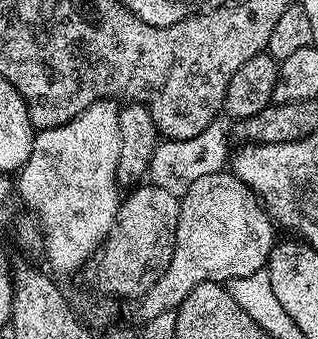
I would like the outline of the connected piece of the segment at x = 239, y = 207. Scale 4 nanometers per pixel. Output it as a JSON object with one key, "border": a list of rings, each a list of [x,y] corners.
{"border":[[[222,169],[219,172],[213,173],[211,176],[200,177],[193,185],[189,186],[179,200],[179,220],[177,221],[177,229],[175,230],[175,249],[171,253],[171,259],[167,262],[167,266],[163,268],[161,274],[156,278],[153,286],[138,300],[140,320],[146,321],[157,317],[157,313],[162,311],[175,311],[181,305],[181,301],[198,285],[198,283],[222,283],[226,284],[229,279],[237,277],[249,277],[249,273],[257,273],[264,270],[267,266],[267,259],[271,256],[271,248],[277,242],[276,224],[272,223],[271,216],[263,210],[262,203],[259,202],[259,196],[254,191],[250,191],[236,175],[231,174],[230,170]]]}

